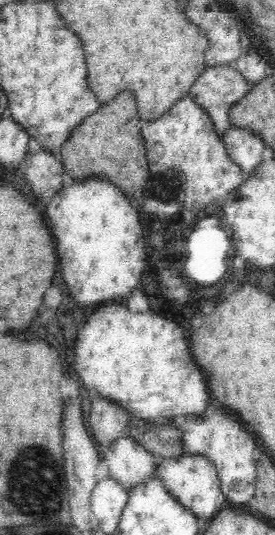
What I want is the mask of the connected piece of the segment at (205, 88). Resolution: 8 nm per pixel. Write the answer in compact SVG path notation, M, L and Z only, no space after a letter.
M207 67L190 89L194 102L206 111L214 130L224 138L231 127L230 111L235 102L251 89L236 67Z

